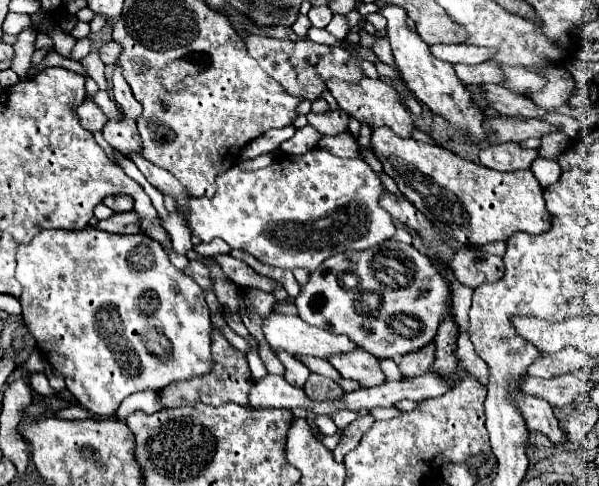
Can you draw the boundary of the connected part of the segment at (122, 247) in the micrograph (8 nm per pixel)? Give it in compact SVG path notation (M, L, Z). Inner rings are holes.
M86 227L82 231L42 231L28 245L18 247L16 279L24 287L22 297L20 297L22 317L30 329L30 333L36 337L38 349L44 353L48 363L52 363L60 373L64 373L68 391L80 401L80 405L84 409L88 409L94 415L110 417L120 407L120 403L136 391L164 389L166 385L170 385L174 381L194 379L194 377L206 375L214 367L212 353L210 353L210 345L212 345L210 315L208 315L208 305L204 301L204 293L202 293L200 285L190 275L186 275L184 271L176 269L170 263L168 255L164 253L164 249L158 241L154 241L142 233L138 233L138 235L112 235L112 233L92 229L92 227Z

